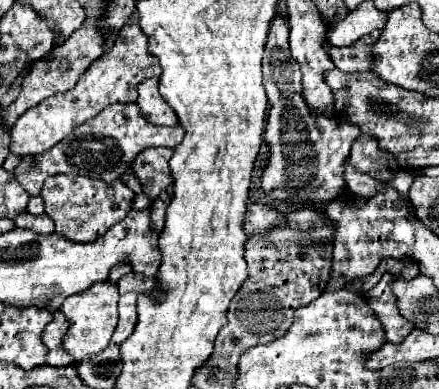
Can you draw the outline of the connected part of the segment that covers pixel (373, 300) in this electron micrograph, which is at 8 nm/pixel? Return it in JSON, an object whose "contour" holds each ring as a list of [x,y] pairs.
{"contour":[[[385,274],[377,282],[377,286],[373,286],[363,296],[369,302],[369,306],[373,308],[373,312],[377,314],[377,318],[381,320],[381,324],[387,332],[387,340],[391,344],[401,344],[415,330],[415,326],[401,316],[395,294],[391,290],[391,282],[393,282],[393,276]]]}

